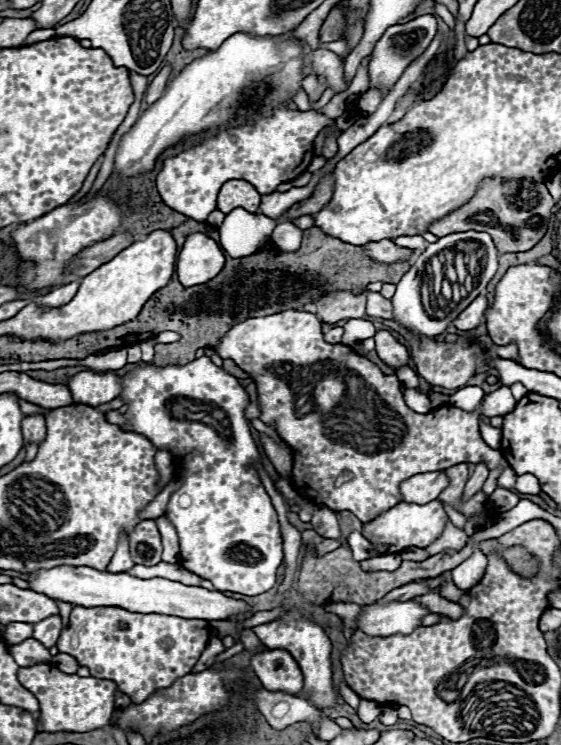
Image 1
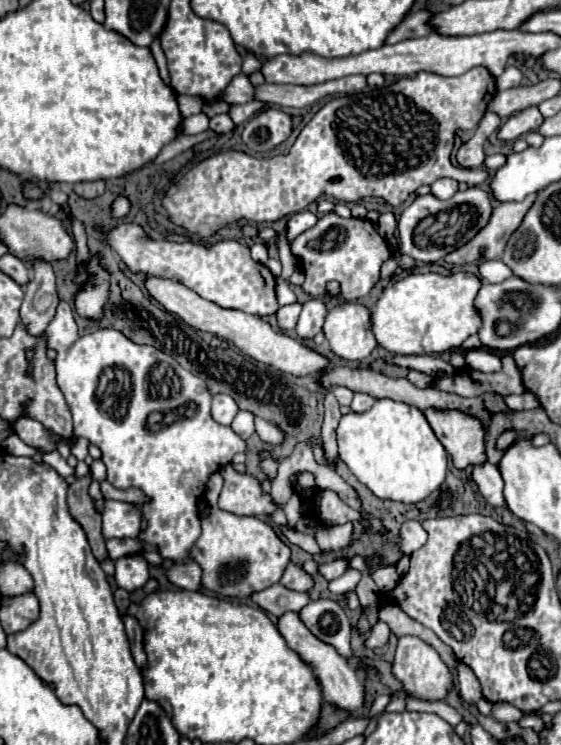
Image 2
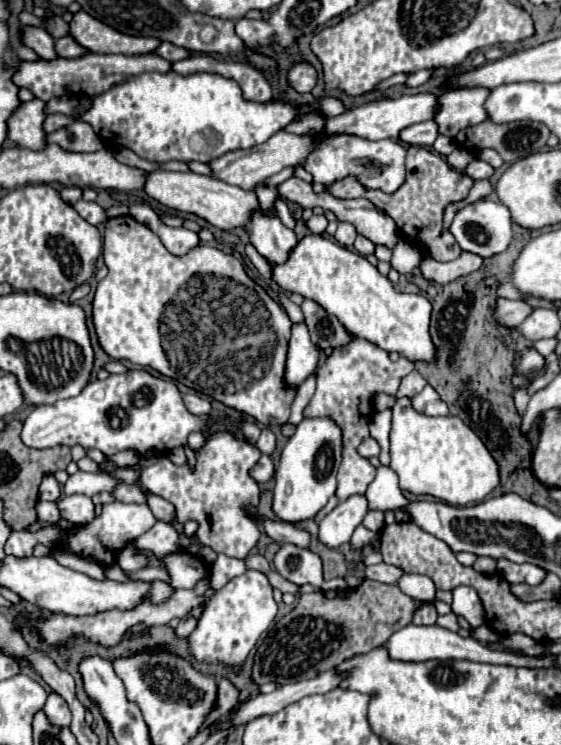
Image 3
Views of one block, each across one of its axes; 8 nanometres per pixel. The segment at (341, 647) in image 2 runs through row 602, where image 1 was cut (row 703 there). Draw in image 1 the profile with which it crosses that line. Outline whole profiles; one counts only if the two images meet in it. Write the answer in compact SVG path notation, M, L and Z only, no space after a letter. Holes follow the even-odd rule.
M288 610L280 620L254 626L252 630L266 648L286 650L300 664L302 674L304 674L304 688L302 688L300 696L304 700L308 700L318 710L334 708L338 704L338 692L334 690L334 684L332 684L332 664L330 664L332 644L330 644L328 636L324 634L324 630L316 622L310 620L310 616L302 614L300 610Z

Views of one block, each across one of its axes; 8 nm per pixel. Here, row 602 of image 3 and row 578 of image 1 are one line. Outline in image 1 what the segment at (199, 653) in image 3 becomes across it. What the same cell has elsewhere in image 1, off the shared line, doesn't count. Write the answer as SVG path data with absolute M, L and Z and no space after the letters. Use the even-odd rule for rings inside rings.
M208 356L196 358L184 366L136 366L120 376L120 380L120 398L124 400L124 406L128 406L124 422L132 432L146 436L158 450L168 450L174 456L176 470L182 478L182 486L170 494L164 512L180 540L180 566L210 580L220 592L228 590L244 596L268 592L276 584L276 572L282 564L282 536L278 514L256 470L260 452L250 434L250 422L244 416L244 410L250 404L244 386L222 366L212 364ZM244 484L248 484L252 492L238 492Z

